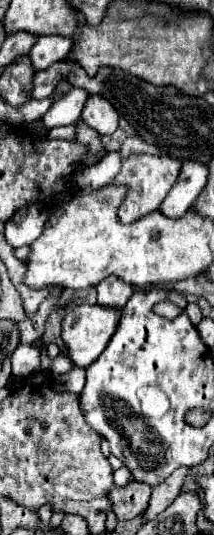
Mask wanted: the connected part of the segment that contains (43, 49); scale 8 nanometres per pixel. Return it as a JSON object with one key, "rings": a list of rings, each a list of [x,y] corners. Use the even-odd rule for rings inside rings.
{"rings":[[[38,37],[28,57],[34,69],[48,69],[52,63],[62,61],[72,49],[72,39],[66,37]]]}

